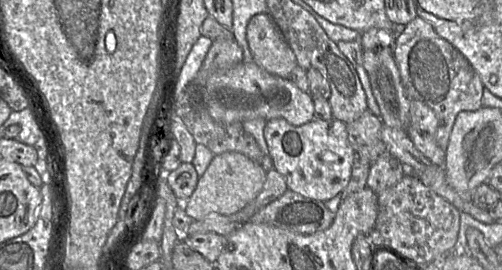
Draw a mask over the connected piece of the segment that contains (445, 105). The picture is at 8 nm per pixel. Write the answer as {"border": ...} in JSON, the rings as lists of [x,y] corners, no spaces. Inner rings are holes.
{"border":[[[419,16],[406,24],[404,31],[396,37],[393,56],[408,97],[423,102],[435,112],[438,119],[436,140],[446,151],[458,113],[475,111],[483,106],[484,85],[479,74],[459,50]]]}

